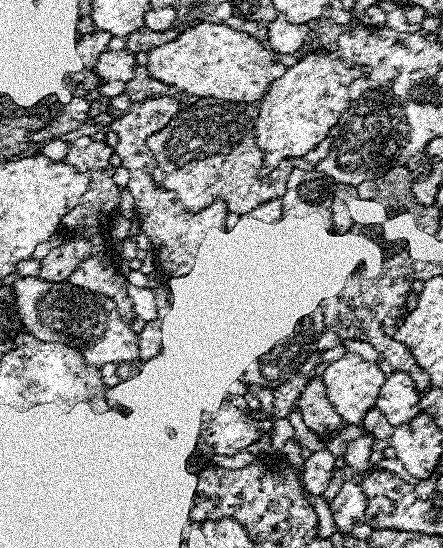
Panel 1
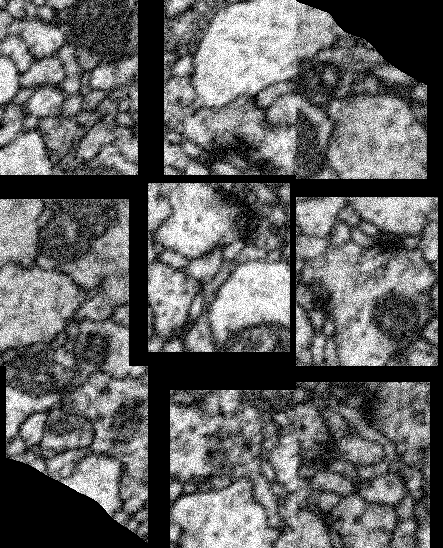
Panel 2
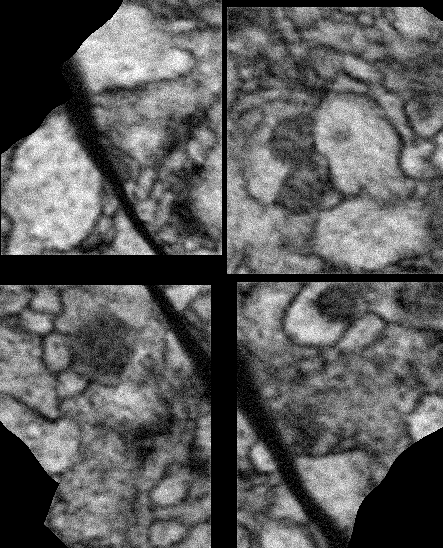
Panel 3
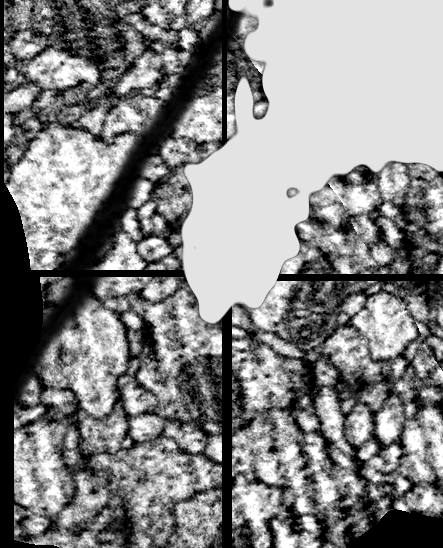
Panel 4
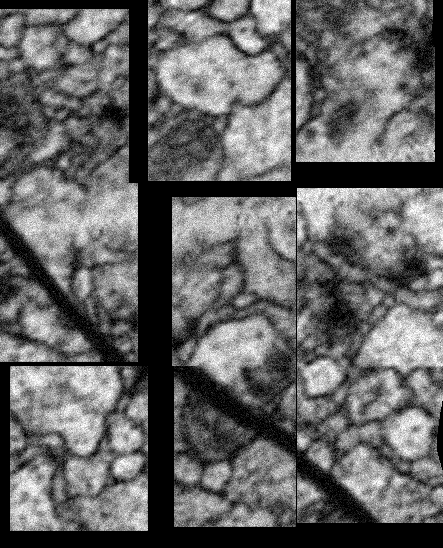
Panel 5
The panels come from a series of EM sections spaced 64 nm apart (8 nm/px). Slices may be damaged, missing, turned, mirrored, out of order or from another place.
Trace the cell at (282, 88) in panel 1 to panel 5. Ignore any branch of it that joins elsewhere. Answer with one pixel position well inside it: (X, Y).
(271, 134)

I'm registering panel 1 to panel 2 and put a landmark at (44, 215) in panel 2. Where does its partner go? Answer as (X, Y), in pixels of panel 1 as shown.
(204, 100)

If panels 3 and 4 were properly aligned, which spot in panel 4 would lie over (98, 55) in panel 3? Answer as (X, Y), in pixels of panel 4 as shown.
(74, 177)

